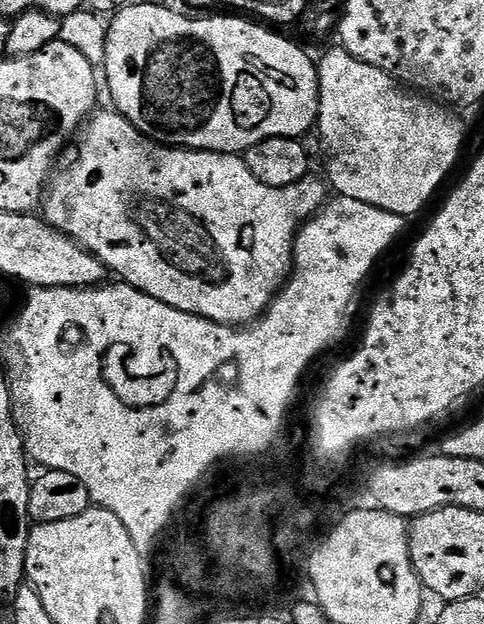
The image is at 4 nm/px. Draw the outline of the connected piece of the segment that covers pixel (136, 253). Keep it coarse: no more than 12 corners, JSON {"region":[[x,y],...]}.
{"region":[[115,110],[43,219],[219,324],[260,319],[329,185],[174,148]]}

